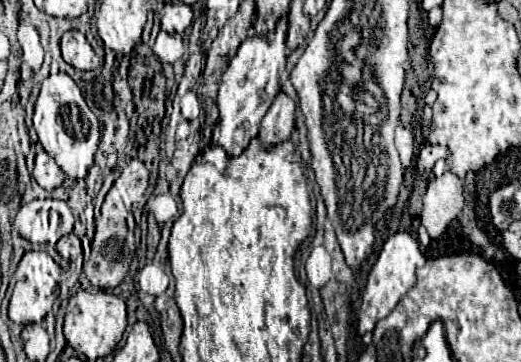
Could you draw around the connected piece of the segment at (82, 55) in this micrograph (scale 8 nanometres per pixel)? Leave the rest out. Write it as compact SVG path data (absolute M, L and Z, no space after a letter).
M67 31L61 39L62 58L81 71L91 71L101 65L99 57L93 53L89 41L79 31Z

